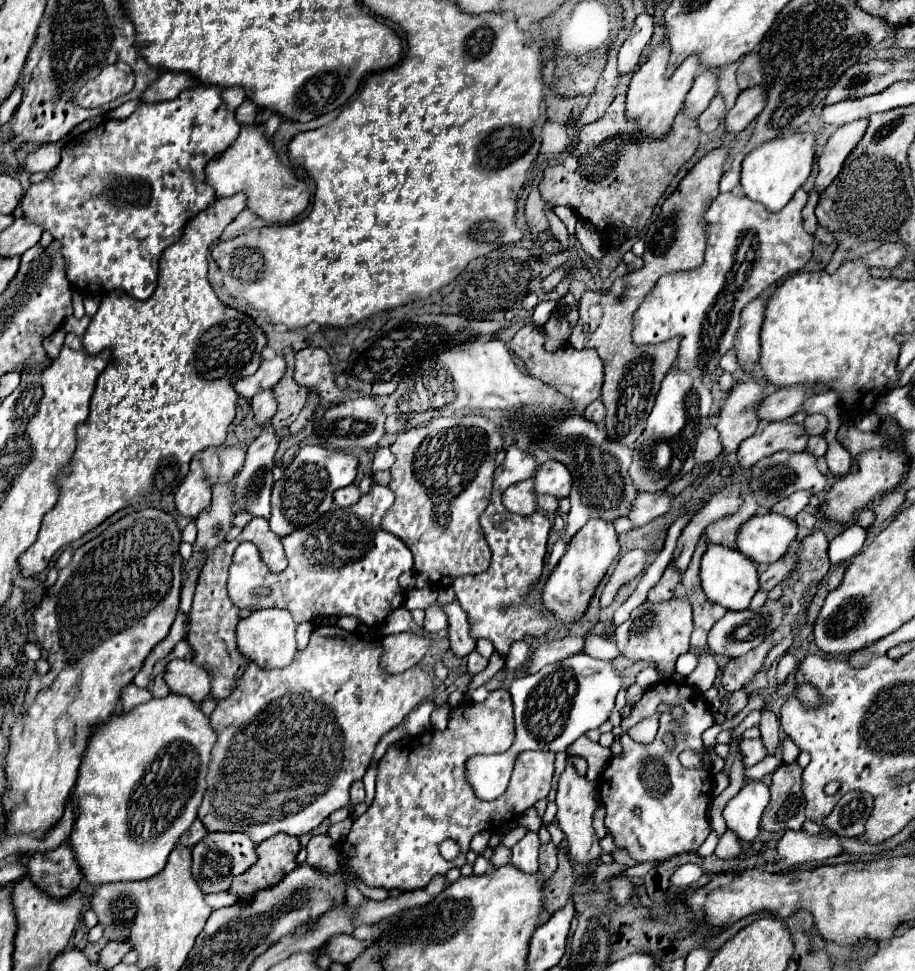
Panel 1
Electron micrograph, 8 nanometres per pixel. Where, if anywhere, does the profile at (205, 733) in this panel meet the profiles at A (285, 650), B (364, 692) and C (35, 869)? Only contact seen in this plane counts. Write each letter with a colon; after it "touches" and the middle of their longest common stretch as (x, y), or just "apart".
A: apart
B: touches (208, 764)
C: touches (76, 861)

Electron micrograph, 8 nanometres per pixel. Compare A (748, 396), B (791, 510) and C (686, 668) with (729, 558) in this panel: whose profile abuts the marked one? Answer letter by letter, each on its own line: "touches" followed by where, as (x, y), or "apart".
A: apart
B: apart
C: apart

